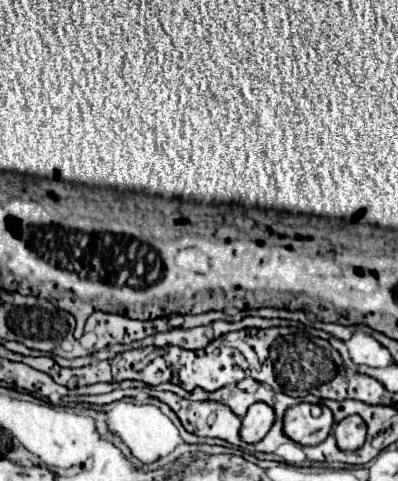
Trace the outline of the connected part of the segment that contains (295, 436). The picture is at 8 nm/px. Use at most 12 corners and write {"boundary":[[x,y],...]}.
{"boundary":[[308,402],[284,414],[284,434],[304,446],[326,440],[332,412],[316,418]]}

